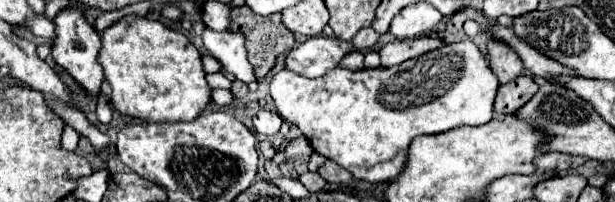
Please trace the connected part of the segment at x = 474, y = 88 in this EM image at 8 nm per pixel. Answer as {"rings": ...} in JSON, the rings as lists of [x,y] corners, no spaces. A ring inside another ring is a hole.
{"rings":[[[462,40],[456,44],[444,44],[436,50],[430,50],[418,58],[406,60],[398,66],[390,68],[364,68],[364,70],[346,70],[334,68],[320,78],[302,78],[292,70],[282,70],[274,76],[270,84],[270,94],[276,102],[278,114],[286,120],[292,120],[304,136],[310,140],[312,148],[334,160],[348,172],[352,172],[358,180],[366,182],[392,182],[406,164],[408,146],[420,134],[438,134],[464,124],[480,126],[492,120],[492,104],[500,82],[496,74],[490,70],[486,56],[478,50],[478,46],[470,40]]]}

